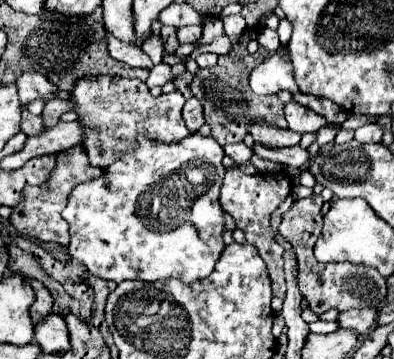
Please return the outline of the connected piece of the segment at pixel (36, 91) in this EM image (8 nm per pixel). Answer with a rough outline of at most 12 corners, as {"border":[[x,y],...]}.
{"border":[[28,72],[16,82],[20,102],[50,102],[58,88],[42,74]]}

